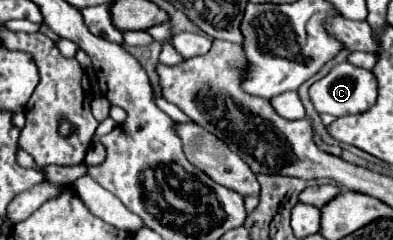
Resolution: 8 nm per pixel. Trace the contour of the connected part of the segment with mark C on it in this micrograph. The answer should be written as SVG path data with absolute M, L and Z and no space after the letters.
M338 63L330 69L328 75L312 83L308 89L308 97L318 113L330 113L334 117L354 115L370 109L376 101L376 77L372 77L372 71L350 65L350 63Z

